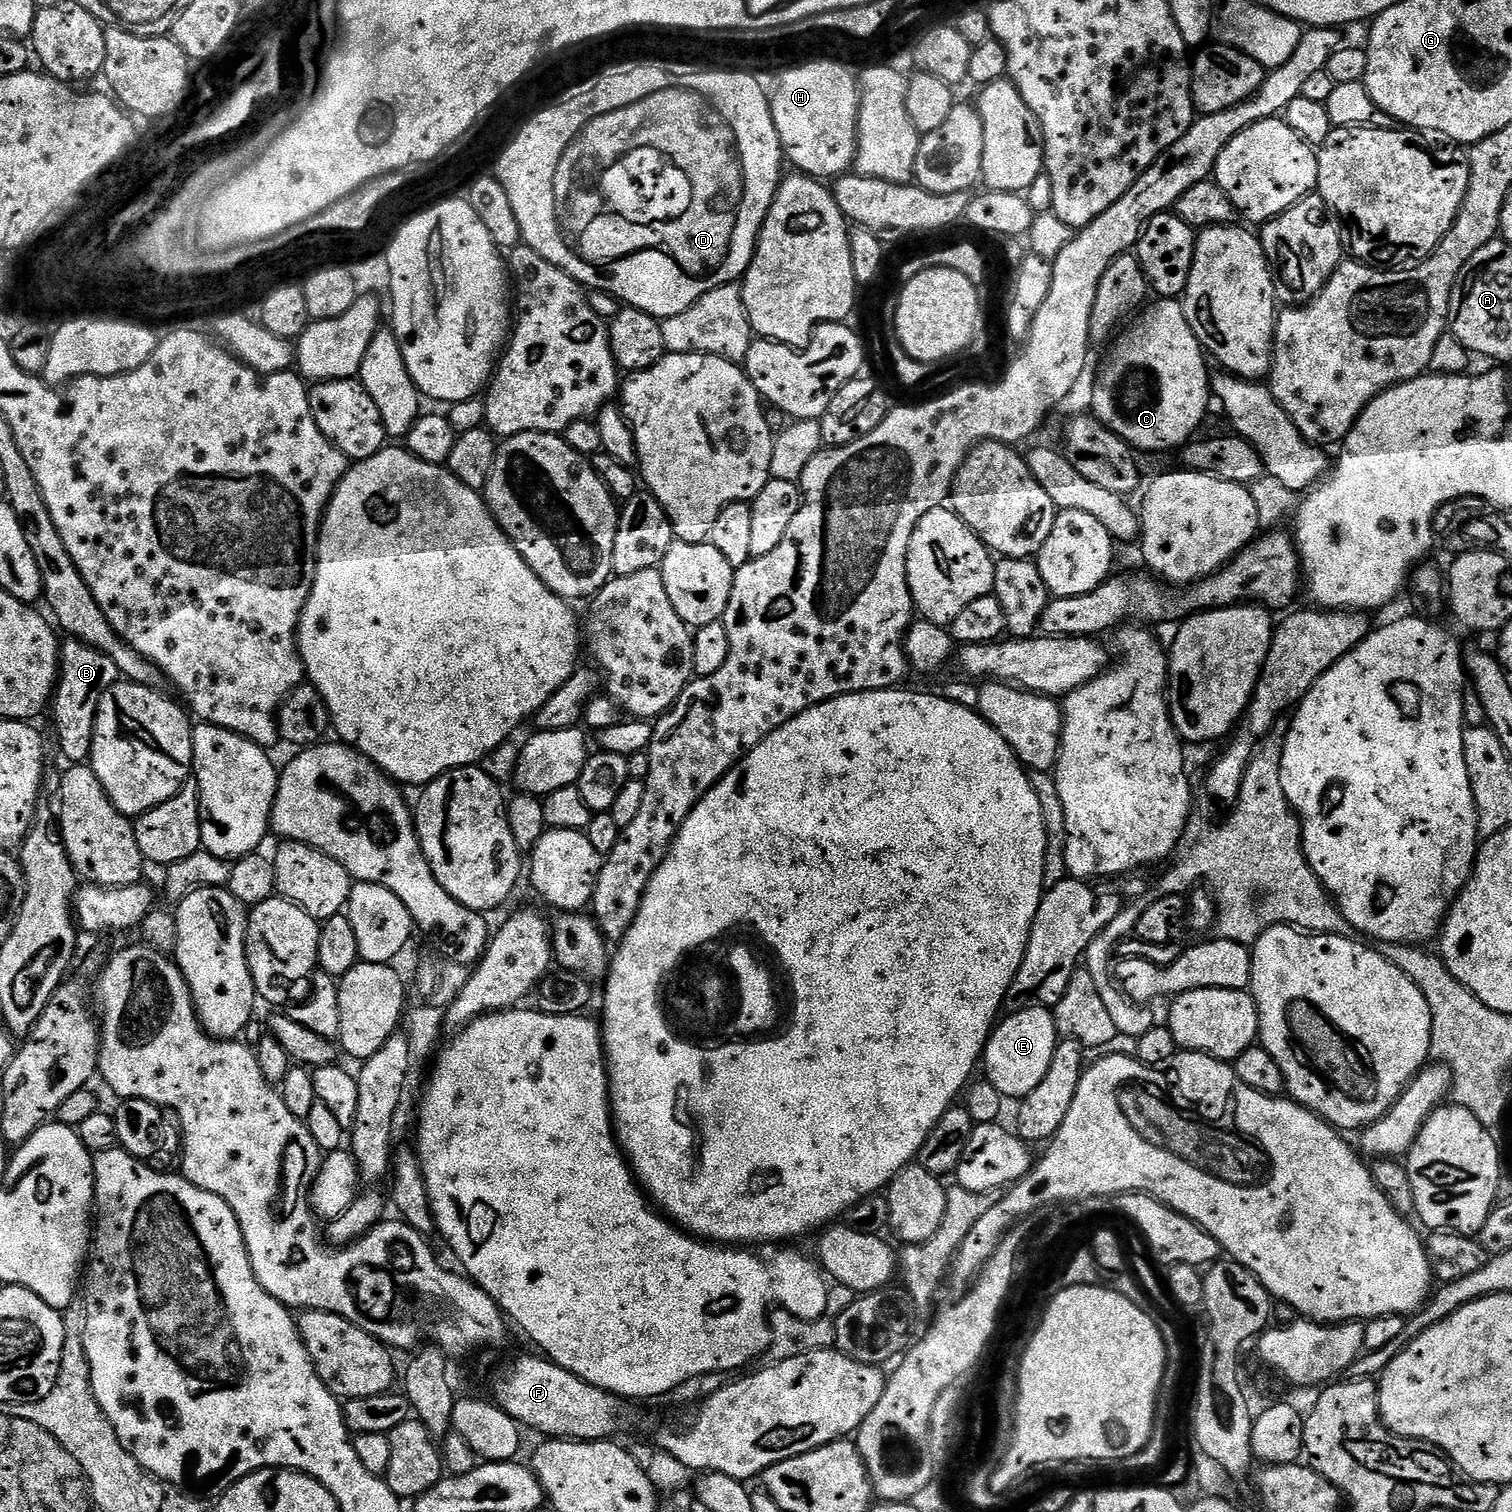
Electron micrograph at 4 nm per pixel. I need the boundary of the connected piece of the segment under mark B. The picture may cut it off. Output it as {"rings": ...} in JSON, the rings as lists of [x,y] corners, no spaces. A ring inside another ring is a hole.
{"rings":[[[65,639],[60,646],[60,670],[56,682],[56,691],[50,701],[50,713],[56,723],[56,740],[60,743],[60,752],[68,759],[69,765],[82,764],[92,759],[94,726],[98,702],[110,686],[121,679],[114,658],[102,654],[94,646],[81,640]]]}

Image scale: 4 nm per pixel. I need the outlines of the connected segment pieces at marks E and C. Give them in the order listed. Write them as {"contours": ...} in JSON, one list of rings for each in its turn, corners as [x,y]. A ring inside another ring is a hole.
{"contours":[[[[1027,1008],[1021,1012],[1008,1012],[988,1037],[982,1057],[983,1075],[1000,1091],[1001,1096],[1013,1096],[1013,1101],[1019,1102],[1030,1094],[1030,1090],[1034,1090],[1034,1086],[1038,1086],[1038,1082],[1042,1082],[1042,1078],[1046,1078],[1057,1043],[1056,1018],[1049,1009]]],[[[1160,298],[1155,302],[1139,313],[1140,321],[1133,328],[1125,327],[1111,341],[1112,349],[1105,354],[1092,388],[1091,411],[1096,419],[1140,454],[1168,452],[1189,443],[1197,435],[1196,427],[1203,422],[1210,401],[1210,371],[1204,365],[1206,353],[1194,330],[1190,330],[1183,303],[1176,298]]]]}

